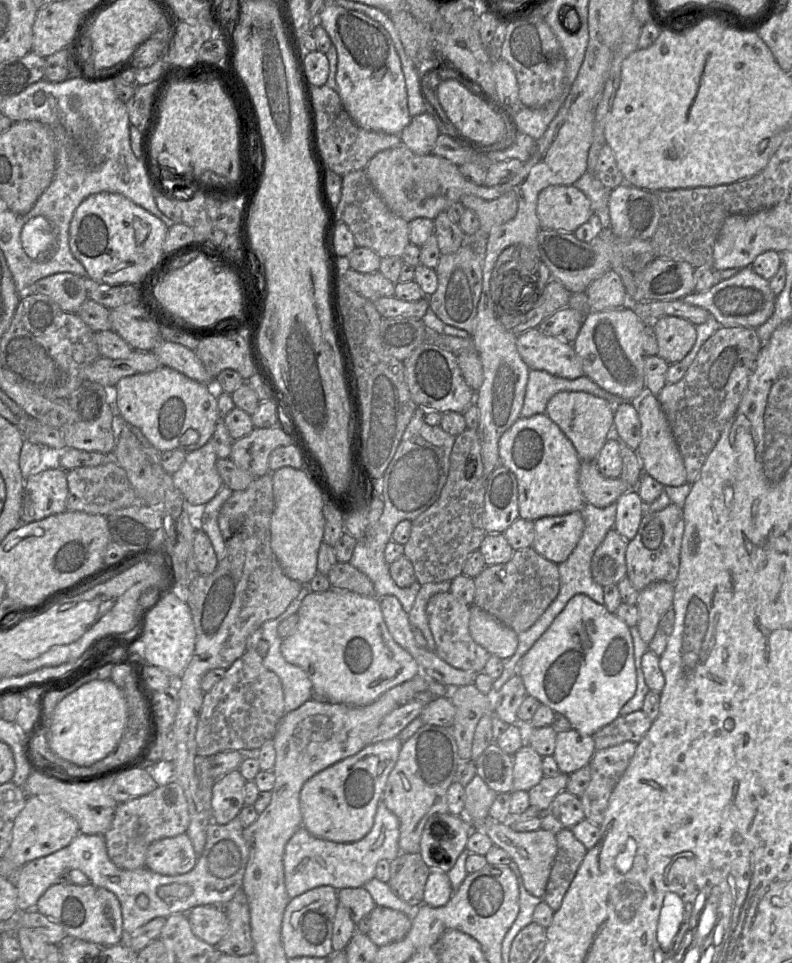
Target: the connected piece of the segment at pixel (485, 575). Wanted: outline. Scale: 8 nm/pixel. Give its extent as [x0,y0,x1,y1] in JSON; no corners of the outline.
[474,547,560,634]

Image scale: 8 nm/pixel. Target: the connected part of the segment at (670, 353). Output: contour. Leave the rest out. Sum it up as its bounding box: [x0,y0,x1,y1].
[651,316,697,364]

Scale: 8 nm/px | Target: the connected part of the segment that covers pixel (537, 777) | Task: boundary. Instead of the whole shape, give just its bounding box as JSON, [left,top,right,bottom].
[513,743,544,791]

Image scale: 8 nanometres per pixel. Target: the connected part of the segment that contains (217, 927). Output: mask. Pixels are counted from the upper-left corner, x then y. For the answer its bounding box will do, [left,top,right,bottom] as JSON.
[186,905,228,946]

